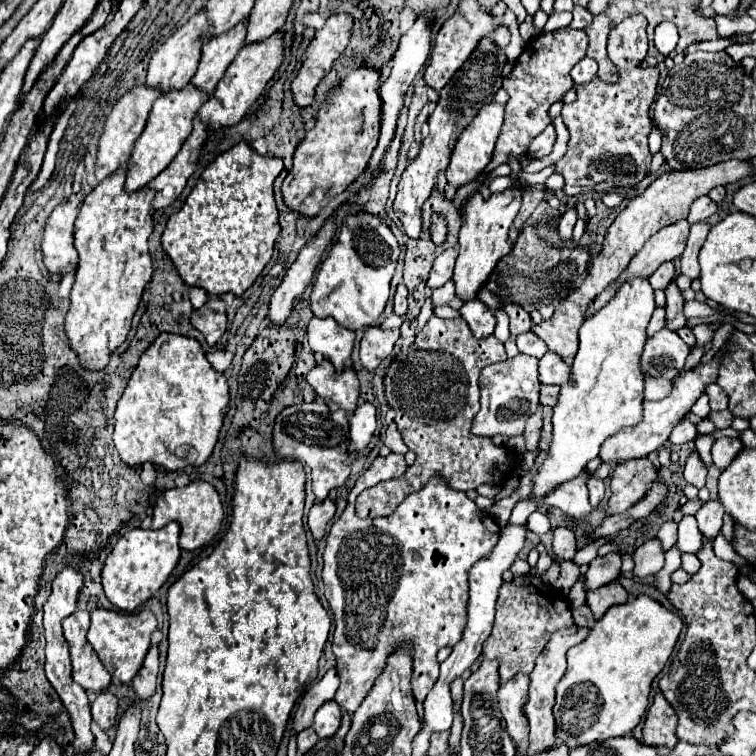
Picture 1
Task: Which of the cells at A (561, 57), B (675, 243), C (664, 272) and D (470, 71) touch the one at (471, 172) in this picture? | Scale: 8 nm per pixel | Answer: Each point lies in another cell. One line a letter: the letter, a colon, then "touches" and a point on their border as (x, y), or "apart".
A: touches (497, 139)
B: apart
C: apart
D: touches (463, 132)

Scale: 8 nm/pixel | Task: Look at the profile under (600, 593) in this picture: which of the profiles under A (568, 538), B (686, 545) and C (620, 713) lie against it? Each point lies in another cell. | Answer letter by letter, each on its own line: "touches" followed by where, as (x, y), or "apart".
A: apart
B: apart
C: touches (611, 606)

